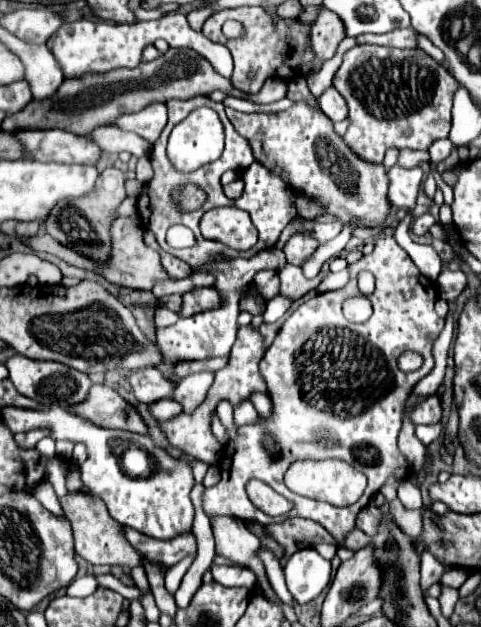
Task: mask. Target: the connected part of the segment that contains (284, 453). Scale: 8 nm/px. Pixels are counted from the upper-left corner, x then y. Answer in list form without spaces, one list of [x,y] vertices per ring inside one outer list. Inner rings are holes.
[[[380,237],[374,245],[374,251],[370,255],[364,255],[354,265],[348,265],[348,271],[350,271],[350,281],[346,287],[336,289],[336,291],[316,293],[306,303],[302,303],[300,309],[296,309],[284,321],[274,343],[266,349],[264,357],[260,361],[260,373],[266,381],[268,397],[272,399],[272,413],[270,413],[270,417],[260,417],[260,421],[254,425],[238,427],[236,437],[228,445],[224,445],[224,449],[220,453],[220,461],[218,461],[218,467],[222,471],[222,479],[216,487],[210,487],[204,491],[204,511],[208,517],[232,515],[232,517],[238,517],[242,521],[256,521],[260,525],[280,523],[288,515],[290,517],[292,515],[304,517],[304,519],[312,519],[312,521],[320,523],[340,545],[346,539],[346,535],[356,527],[356,515],[366,507],[366,503],[382,487],[382,483],[390,475],[400,475],[402,471],[406,475],[406,471],[410,469],[410,465],[406,463],[404,455],[400,453],[398,441],[396,441],[398,433],[400,433],[400,401],[408,399],[412,385],[416,385],[424,375],[428,375],[434,369],[432,341],[428,341],[428,337],[440,335],[440,331],[444,327],[444,319],[440,319],[434,311],[434,301],[438,297],[436,285],[434,285],[434,281],[426,279],[418,271],[418,267],[410,259],[410,255],[396,243],[394,237]],[[362,269],[366,269],[374,275],[376,289],[368,295],[368,299],[372,301],[374,313],[372,313],[368,323],[358,325],[358,323],[344,321],[342,303],[348,297],[362,295],[358,285],[356,285],[358,273]],[[404,351],[420,353],[424,357],[424,365],[418,371],[402,373],[398,369],[396,359]],[[266,437],[272,437],[280,445],[278,457],[272,457],[272,453],[266,451],[266,447],[264,447]],[[328,457],[342,459],[368,477],[368,489],[364,491],[364,497],[360,497],[360,501],[356,501],[354,505],[334,507],[328,503],[312,503],[312,499],[304,499],[292,491],[286,491],[286,485],[282,483],[284,471],[294,461],[298,461],[298,459],[328,459]],[[250,479],[260,479],[260,481],[268,483],[276,493],[280,493],[288,501],[292,501],[294,503],[292,511],[288,515],[282,515],[282,517],[266,517],[260,509],[256,509],[250,503],[248,497],[242,497],[242,489],[246,487],[246,483]]]

